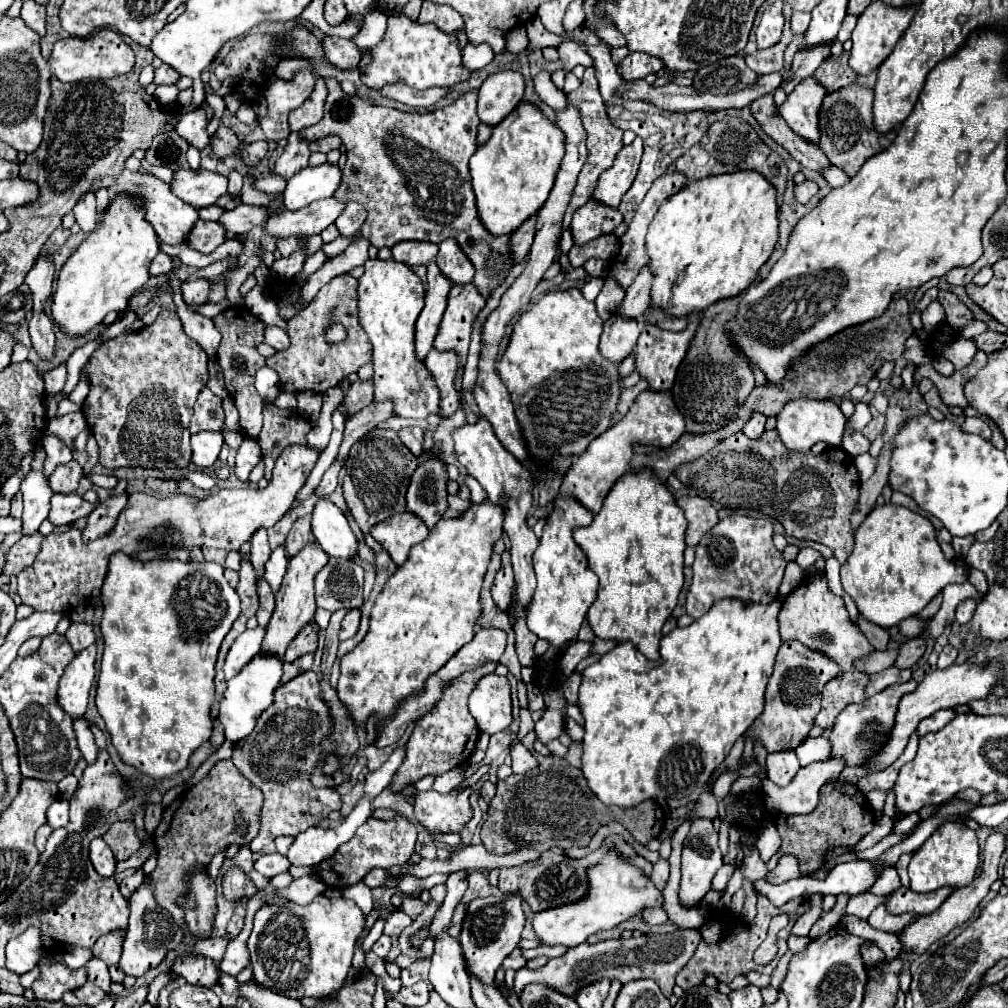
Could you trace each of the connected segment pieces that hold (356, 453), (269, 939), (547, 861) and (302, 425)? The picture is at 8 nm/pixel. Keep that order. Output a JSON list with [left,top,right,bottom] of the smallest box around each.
[[344,427,418,533],[248,895,364,999],[498,847,606,911],[258,405,310,479]]

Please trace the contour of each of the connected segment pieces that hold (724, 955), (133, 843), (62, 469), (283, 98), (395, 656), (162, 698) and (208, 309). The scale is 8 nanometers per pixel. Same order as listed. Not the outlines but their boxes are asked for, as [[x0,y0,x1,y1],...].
[[676,895,808,990],[102,823,142,861],[50,461,82,493],[260,69,314,141],[338,499,504,725],[96,553,240,779],[194,299,230,319]]

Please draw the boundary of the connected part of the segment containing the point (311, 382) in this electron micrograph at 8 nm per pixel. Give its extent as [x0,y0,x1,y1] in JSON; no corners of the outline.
[266,273,372,393]

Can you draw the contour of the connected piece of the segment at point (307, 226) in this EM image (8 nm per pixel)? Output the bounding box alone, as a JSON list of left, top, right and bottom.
[264,199,344,239]

